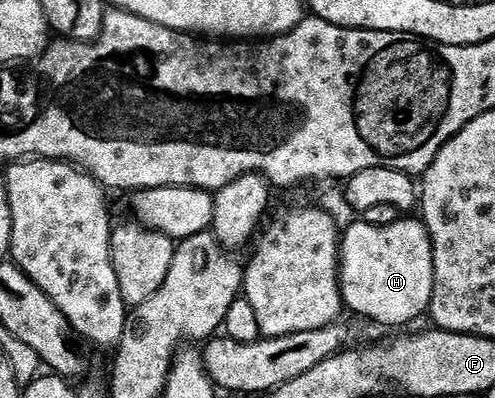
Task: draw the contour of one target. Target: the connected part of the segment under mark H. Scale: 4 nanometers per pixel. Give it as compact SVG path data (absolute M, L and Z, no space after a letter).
M407 216L404 217L402 220L398 222L394 222L393 224L389 224L388 226L374 226L373 224L369 224L368 222L362 221L362 220L356 220L355 223L352 224L351 227L348 228L348 230L344 229L341 234L341 245L339 248L339 294L343 298L343 304L344 307L349 311L352 310L355 314L360 314L363 318L372 318L375 322L380 322L383 326L403 326L399 328L407 328L410 326L407 326L410 324L410 322L415 322L418 320L419 317L426 315L428 311L430 311L431 308L431 297L433 296L433 284L435 283L435 269L433 268L433 248L431 247L431 234L428 232L426 226L423 225L422 221L418 217L411 218L415 216Z

